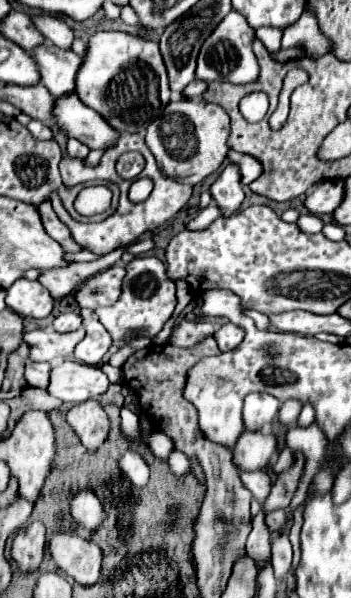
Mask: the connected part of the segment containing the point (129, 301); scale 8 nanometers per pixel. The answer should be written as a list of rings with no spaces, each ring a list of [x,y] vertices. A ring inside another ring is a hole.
[[[134,257],[126,265],[126,277],[122,279],[122,295],[112,307],[102,307],[96,309],[98,321],[108,329],[112,335],[114,345],[126,347],[138,337],[148,337],[154,339],[166,321],[174,315],[176,309],[176,285],[166,277],[166,267],[160,259],[156,257]],[[130,333],[136,333],[134,339],[126,339]]]

